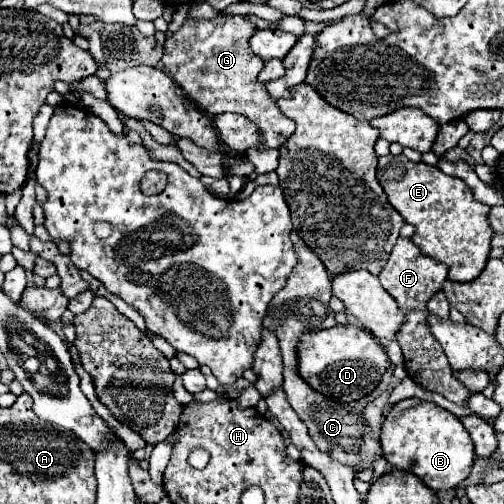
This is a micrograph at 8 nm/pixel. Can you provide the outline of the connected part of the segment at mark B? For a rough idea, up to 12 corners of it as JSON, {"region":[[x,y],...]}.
{"region":[[417,398],[381,426],[383,458],[431,490],[461,484],[475,450],[461,420]]}

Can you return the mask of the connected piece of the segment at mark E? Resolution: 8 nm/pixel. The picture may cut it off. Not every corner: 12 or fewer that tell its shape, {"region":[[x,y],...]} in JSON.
{"region":[[379,158],[391,206],[449,280],[483,272],[489,206],[461,178]]}

